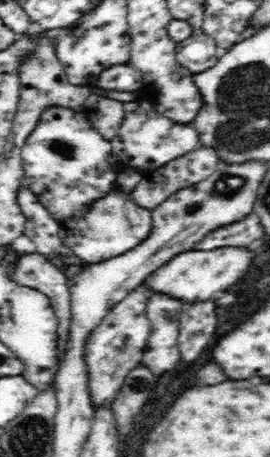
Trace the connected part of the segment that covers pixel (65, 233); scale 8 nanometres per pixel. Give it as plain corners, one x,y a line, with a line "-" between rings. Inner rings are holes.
115,188
116,191
106,193
104,199
96,201
84,217
70,217
66,223
61,223
59,235
62,241
84,261
100,263
104,259
122,255
140,245
152,229
152,217
148,209
142,209
128,192
-
122,191
122,193
120,193

